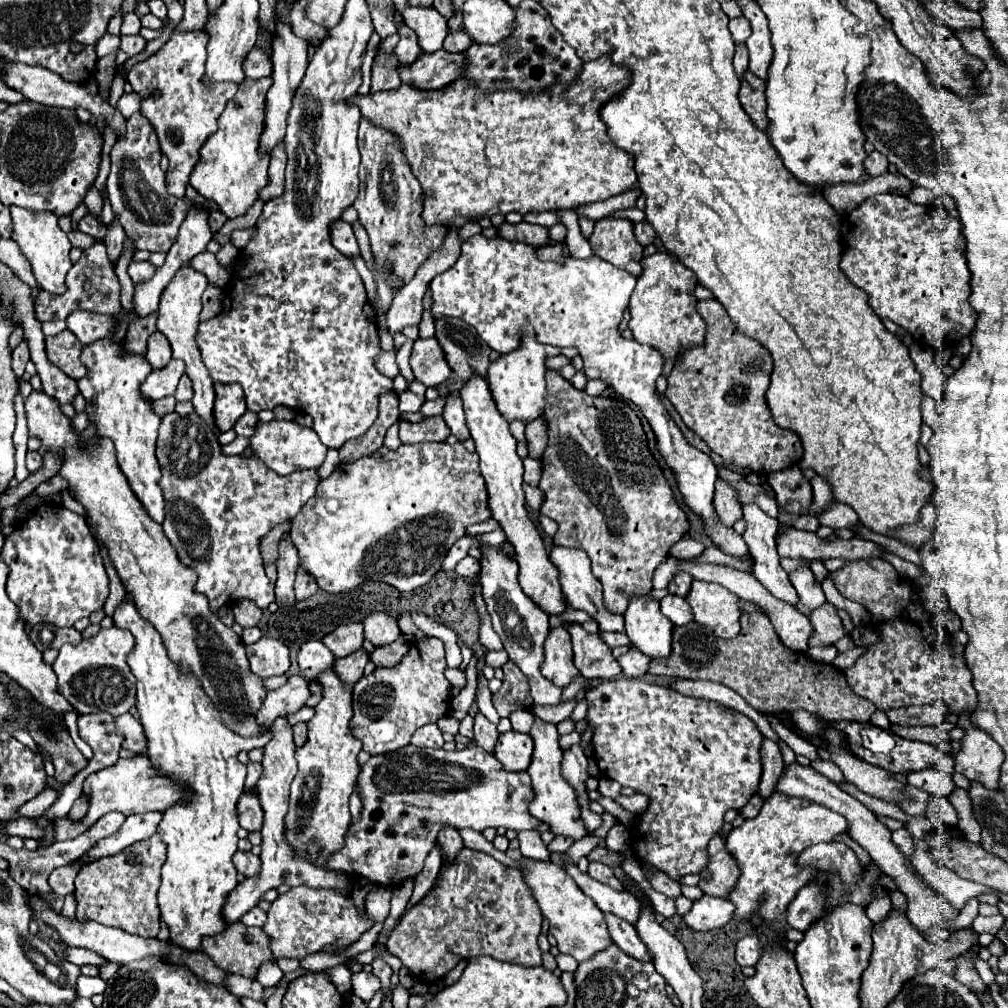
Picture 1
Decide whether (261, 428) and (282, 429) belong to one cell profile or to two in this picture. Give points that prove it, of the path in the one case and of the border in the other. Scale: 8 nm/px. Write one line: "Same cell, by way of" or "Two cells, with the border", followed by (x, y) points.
Same cell, by way of (274, 428)

